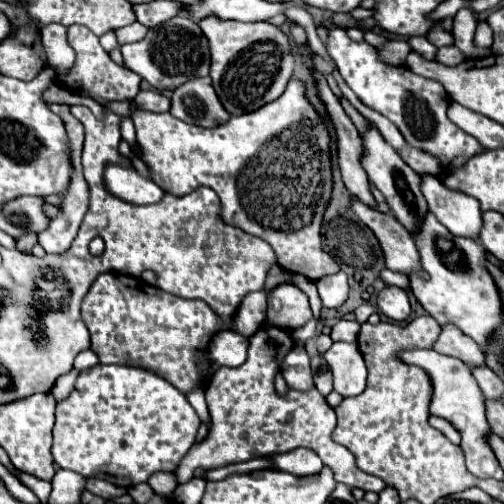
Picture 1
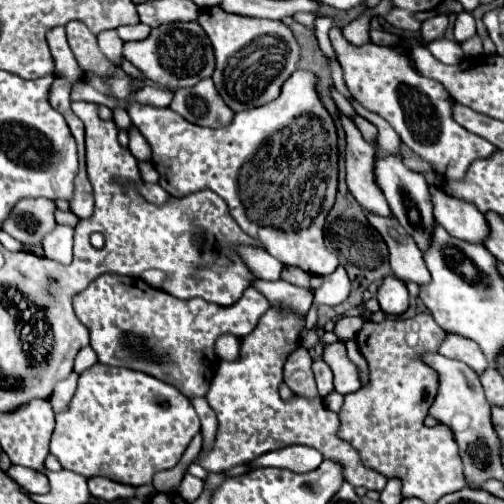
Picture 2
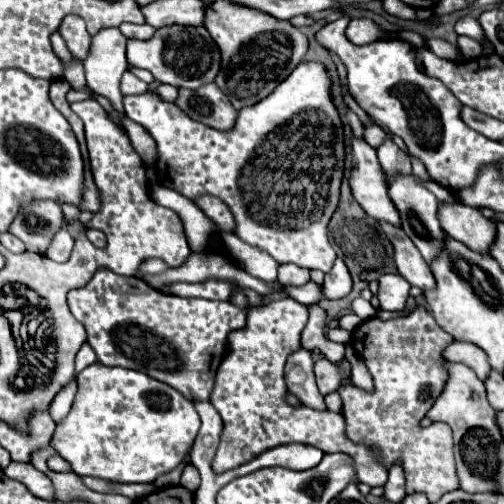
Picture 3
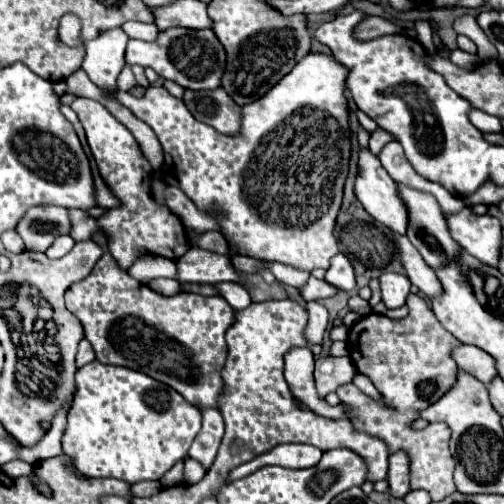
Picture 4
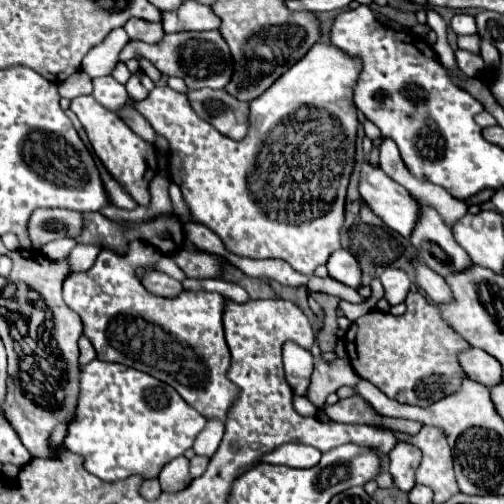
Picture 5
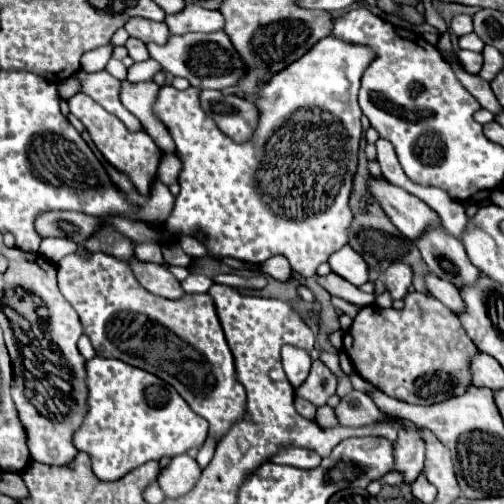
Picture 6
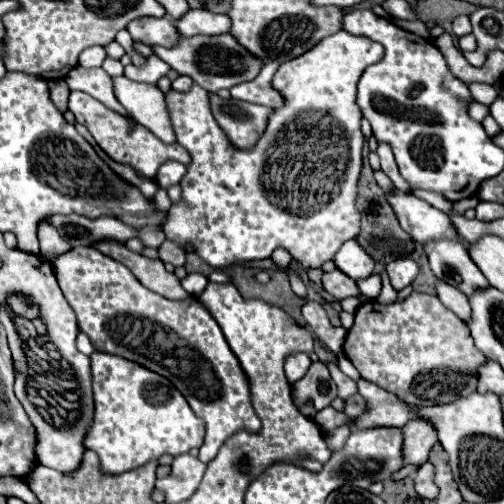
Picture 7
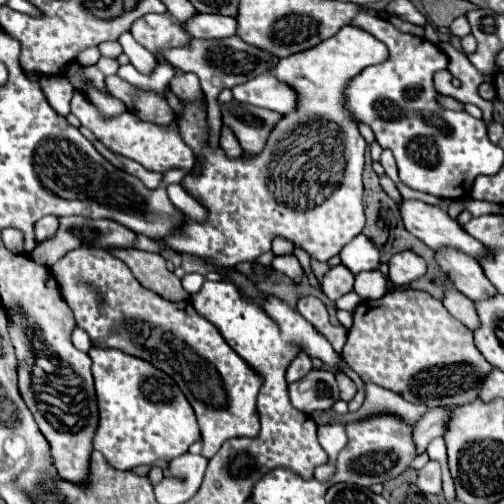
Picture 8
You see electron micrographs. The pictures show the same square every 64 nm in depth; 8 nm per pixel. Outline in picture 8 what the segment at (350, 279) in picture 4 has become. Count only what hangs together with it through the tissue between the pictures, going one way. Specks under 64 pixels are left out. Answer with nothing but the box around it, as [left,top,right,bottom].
[340,234,380,274]

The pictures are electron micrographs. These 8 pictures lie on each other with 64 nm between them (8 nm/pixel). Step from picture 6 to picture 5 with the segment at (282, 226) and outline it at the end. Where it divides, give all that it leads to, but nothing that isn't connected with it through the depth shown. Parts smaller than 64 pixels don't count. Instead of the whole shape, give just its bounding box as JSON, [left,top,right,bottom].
[136,44,362,276]

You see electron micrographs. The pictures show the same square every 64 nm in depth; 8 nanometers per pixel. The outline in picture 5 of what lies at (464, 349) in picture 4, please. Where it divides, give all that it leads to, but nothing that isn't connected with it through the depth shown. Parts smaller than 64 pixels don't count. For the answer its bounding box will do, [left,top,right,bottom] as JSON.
[460,348,502,388]

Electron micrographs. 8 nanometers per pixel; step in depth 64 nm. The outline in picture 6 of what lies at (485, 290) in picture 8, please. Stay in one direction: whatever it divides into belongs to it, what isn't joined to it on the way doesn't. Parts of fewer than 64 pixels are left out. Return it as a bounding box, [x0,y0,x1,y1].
[416,228,480,288]

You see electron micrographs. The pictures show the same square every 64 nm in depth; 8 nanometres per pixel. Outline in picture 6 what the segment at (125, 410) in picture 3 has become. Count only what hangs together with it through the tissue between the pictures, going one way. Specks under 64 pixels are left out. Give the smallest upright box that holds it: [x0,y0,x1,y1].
[74,356,208,480]

